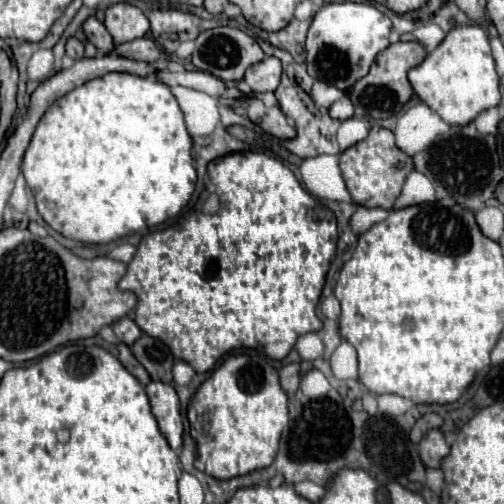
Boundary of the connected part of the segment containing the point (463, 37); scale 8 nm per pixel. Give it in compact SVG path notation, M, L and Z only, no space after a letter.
M482 25L454 27L428 57L408 73L416 95L448 125L468 125L482 111L500 103L500 77Z

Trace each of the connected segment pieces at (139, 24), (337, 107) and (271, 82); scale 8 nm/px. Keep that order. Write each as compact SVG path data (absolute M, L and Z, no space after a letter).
M116 3L116 5L108 7L104 25L112 33L112 37L118 45L140 39L150 31L150 23L148 23L146 15L130 3Z
M348 95L340 97L332 107L330 107L330 117L332 119L350 119L354 115L354 105Z
M264 57L260 63L248 67L248 73L244 75L244 83L254 93L276 91L276 87L280 85L280 75L282 75L280 61L276 57Z

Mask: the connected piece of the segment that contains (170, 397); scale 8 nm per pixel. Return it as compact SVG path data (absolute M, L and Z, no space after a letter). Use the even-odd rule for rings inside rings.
M150 383L146 385L146 393L150 397L152 413L158 421L158 427L162 435L168 439L172 449L182 447L182 435L184 435L184 417L180 399L172 385L166 383Z

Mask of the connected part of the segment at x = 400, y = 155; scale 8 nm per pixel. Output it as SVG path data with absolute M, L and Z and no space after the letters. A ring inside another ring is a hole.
M380 127L380 129L372 129L364 141L340 153L340 169L346 187L352 195L352 201L356 205L392 209L408 173L414 169L414 163L412 157L408 157L404 151L396 147L394 133Z

